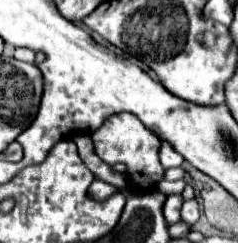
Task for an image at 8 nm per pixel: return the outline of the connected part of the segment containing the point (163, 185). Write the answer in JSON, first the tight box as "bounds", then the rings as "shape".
{"bounds":[157,179,186,195],"shape":[[[163,179],[158,182],[157,189],[163,193],[166,193],[166,195],[182,194],[185,186],[186,182],[183,179],[176,181],[168,181]]]}

